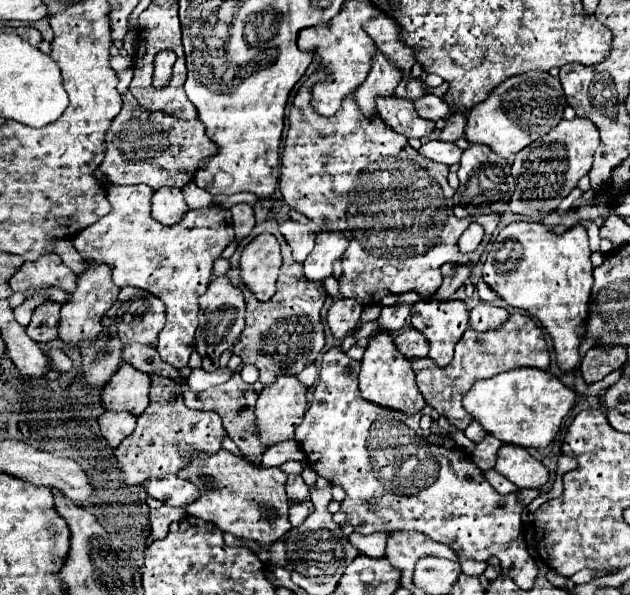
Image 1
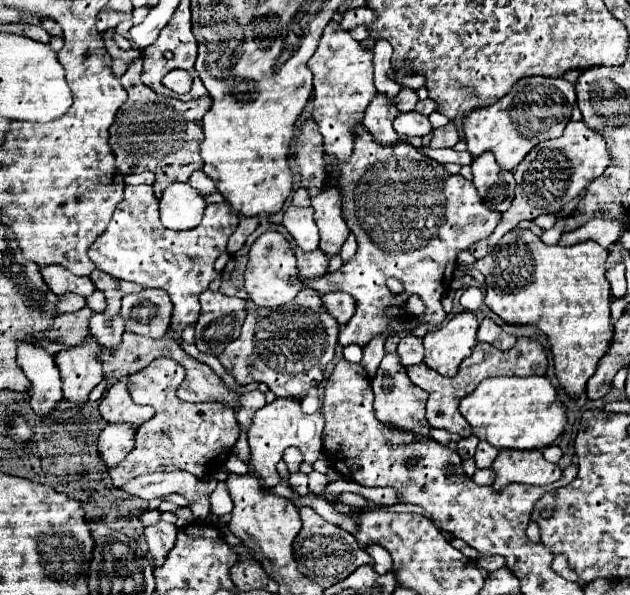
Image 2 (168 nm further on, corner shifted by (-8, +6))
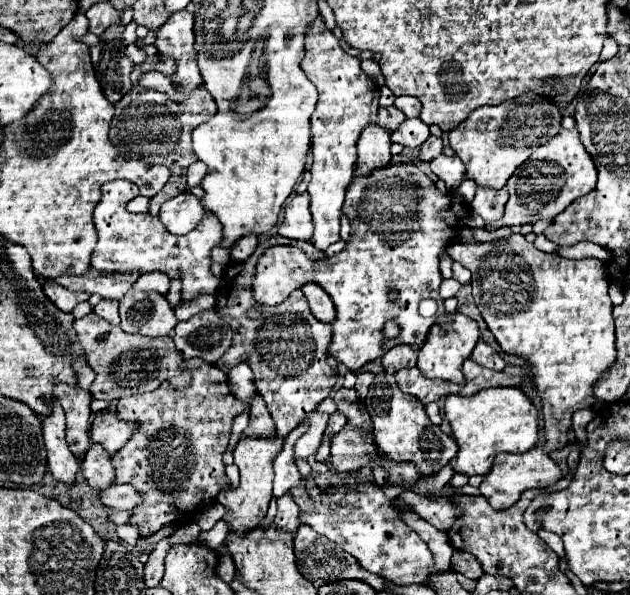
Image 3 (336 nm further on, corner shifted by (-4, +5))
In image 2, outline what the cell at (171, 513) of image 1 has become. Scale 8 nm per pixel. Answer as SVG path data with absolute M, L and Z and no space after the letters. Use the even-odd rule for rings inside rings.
M158 520L156 524L144 528L144 536L146 536L148 548L150 548L150 552L152 552L154 560L156 560L154 566L160 566L164 562L164 556L174 546L176 532L178 532L178 528L174 524L164 522L164 520Z

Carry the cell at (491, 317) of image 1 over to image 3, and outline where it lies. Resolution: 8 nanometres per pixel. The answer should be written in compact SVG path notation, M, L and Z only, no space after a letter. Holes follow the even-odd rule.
M478 341L474 353L472 353L472 361L482 365L482 367L488 367L488 369L494 369L494 371L502 371L506 367L504 359L484 341Z

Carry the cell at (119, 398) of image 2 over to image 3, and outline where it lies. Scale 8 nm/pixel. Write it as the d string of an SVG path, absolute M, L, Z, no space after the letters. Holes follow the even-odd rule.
M102 411L94 415L90 437L94 443L102 445L110 457L114 457L114 453L122 449L122 445L130 439L134 431L136 431L134 423L128 425L126 421L120 421L114 411Z

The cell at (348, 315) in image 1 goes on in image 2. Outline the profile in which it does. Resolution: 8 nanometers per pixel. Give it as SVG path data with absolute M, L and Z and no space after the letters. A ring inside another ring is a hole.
M324 294L322 302L326 310L338 320L340 326L346 326L346 320L354 316L354 298L346 294Z

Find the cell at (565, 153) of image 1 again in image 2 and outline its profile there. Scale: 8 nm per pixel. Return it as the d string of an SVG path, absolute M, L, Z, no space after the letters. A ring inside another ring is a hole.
M582 120L570 122L560 138L544 140L538 144L538 148L534 148L534 152L530 152L530 156L526 156L526 160L522 160L522 164L518 164L514 174L516 196L510 210L524 220L562 210L562 206L576 198L582 188L604 172L604 168L610 164L608 160L610 156L604 138L596 130L590 130Z

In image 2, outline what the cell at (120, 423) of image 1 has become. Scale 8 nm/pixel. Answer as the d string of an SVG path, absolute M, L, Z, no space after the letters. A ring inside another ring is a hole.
M126 422L106 424L106 428L100 432L98 448L108 468L116 466L120 460L126 458L126 454L134 446L134 436L136 436L136 428L132 424Z

